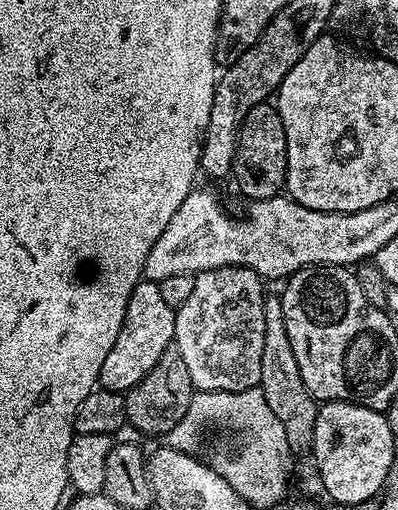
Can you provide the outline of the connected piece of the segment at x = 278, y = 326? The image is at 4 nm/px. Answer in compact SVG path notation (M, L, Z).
M265 297L264 311L266 312L266 340L262 344L259 389L264 391L266 404L270 404L274 416L282 420L282 428L286 428L289 447L293 451L307 451L312 444L318 403L306 388L306 384L302 384L302 372L298 372L298 360L294 360L294 348L290 348L290 336L286 336L286 320L282 316L279 297Z

